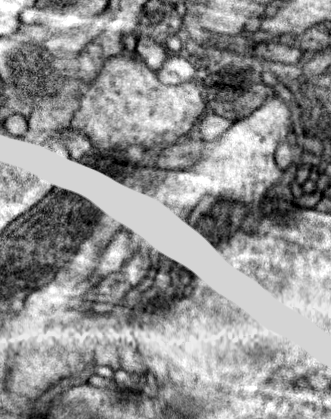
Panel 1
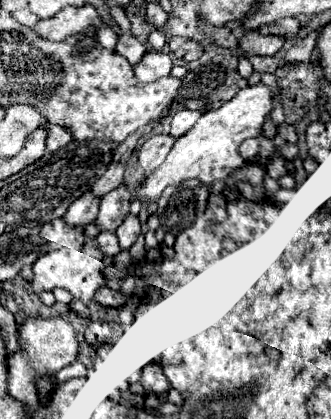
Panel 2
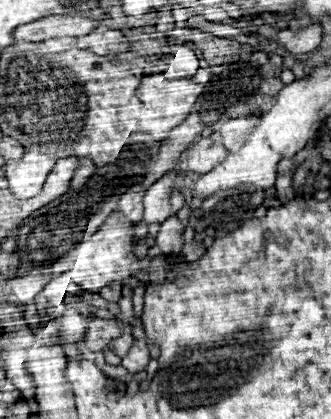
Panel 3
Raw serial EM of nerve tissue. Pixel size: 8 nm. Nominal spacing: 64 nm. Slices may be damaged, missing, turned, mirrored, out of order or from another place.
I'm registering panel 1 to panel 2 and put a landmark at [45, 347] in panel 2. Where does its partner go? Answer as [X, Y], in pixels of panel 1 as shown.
[44, 363]

